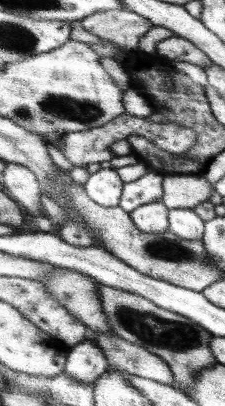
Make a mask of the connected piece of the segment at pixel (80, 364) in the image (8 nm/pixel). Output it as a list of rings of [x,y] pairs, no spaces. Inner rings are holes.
[[[89,337],[71,349],[65,372],[71,374],[77,380],[87,382],[88,384],[95,384],[111,368],[112,366],[106,353],[93,340],[93,337]]]

